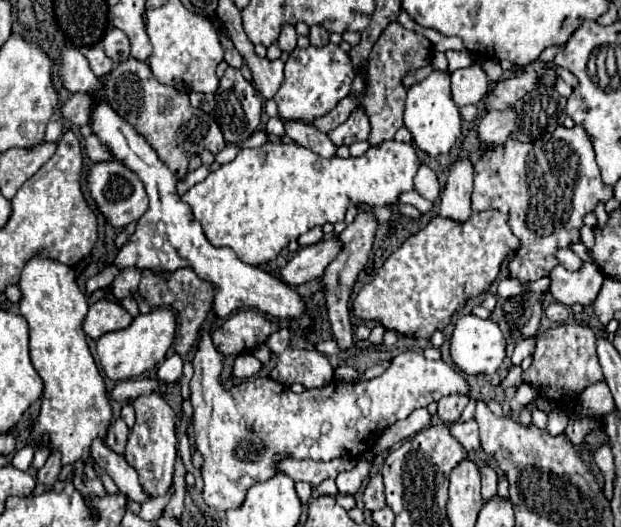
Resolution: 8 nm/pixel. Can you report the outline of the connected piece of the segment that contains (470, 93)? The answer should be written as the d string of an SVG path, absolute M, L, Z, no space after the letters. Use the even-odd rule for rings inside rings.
M478 63L456 69L452 73L452 99L458 107L470 105L470 103L476 105L488 93L488 85L490 85L488 75Z

